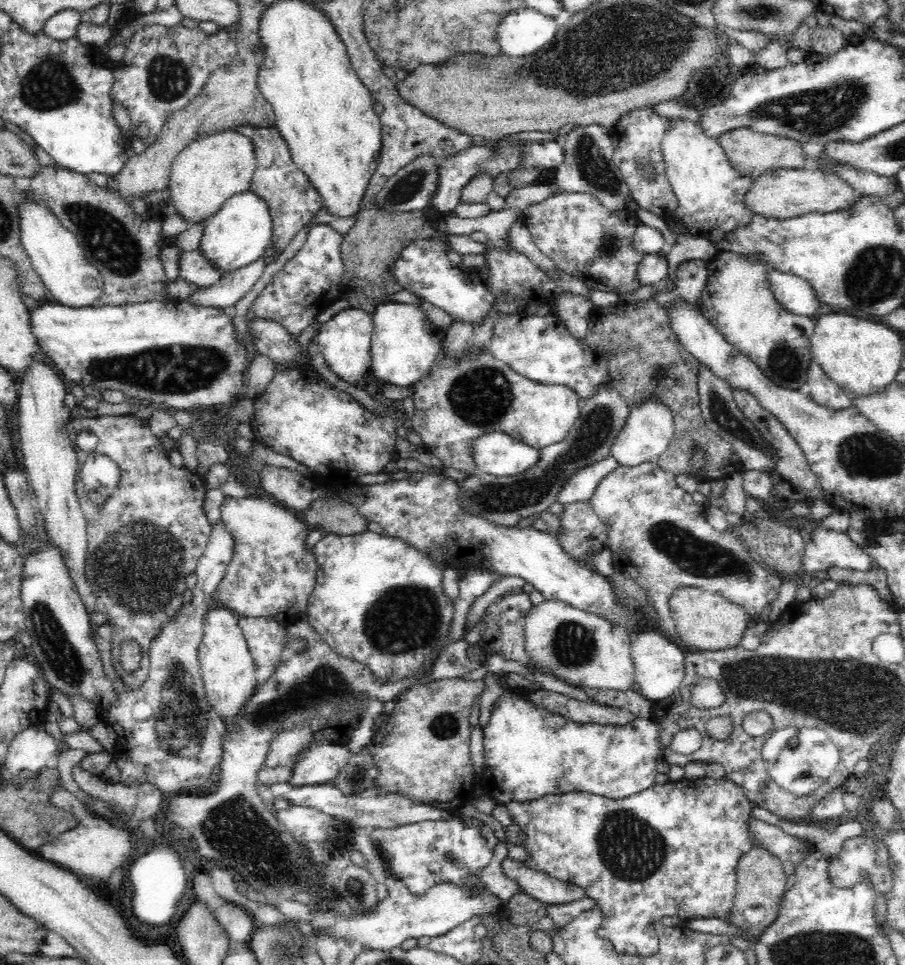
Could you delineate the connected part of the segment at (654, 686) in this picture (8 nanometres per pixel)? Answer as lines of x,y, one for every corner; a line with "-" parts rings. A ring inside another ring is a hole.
643,631
633,635
631,657
637,690
647,700
660,701
669,698
680,689
686,674
685,655
677,643
666,638
661,631

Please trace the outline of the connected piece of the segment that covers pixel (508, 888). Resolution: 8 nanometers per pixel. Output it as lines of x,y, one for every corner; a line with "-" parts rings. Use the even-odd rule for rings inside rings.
504,841
498,842
496,853
493,856
492,862
486,865
486,868
480,868
476,873
476,877
480,875
480,879
485,886
493,894
496,894
502,901
507,901
518,889
519,884
508,878
502,868
502,860
507,858
506,843

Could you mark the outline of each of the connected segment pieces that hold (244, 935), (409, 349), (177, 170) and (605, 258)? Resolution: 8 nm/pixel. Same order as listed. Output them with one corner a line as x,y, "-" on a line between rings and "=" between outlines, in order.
226,901
213,912
213,916
220,926
224,926
226,934
229,935
229,940
233,944
248,942
256,928
253,915
239,904
=
382,302
373,310
371,317
372,377
396,386
411,387
424,377
434,364
445,332
434,326
421,307
407,303
=
232,125
204,133
192,139
174,158
169,174
171,210
178,211
188,224
206,221
231,196
251,190
256,170
256,150
249,135
242,134
=
560,191
538,204
530,204
520,220
528,228
535,245
550,261
567,268
569,273
594,278
594,289
624,294
641,286
638,266
645,254
635,253
630,246
640,222
634,214
611,212
592,194

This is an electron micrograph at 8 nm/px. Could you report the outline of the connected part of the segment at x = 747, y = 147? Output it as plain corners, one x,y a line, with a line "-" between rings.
750,127
729,130
717,137
725,150
730,164
740,174
757,179
774,169
802,169
807,167
807,157
802,149
804,144
793,138
782,138
778,135
762,134

